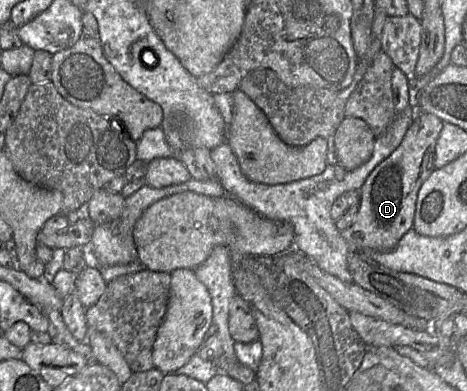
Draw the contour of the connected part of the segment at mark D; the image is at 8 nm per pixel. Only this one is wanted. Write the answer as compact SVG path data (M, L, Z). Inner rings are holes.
M420 113L409 125L400 145L369 174L360 188L360 207L354 223L340 231L351 250L388 251L396 247L402 236L412 229L417 195L424 181L435 170L436 142L443 127L443 121L431 113Z

